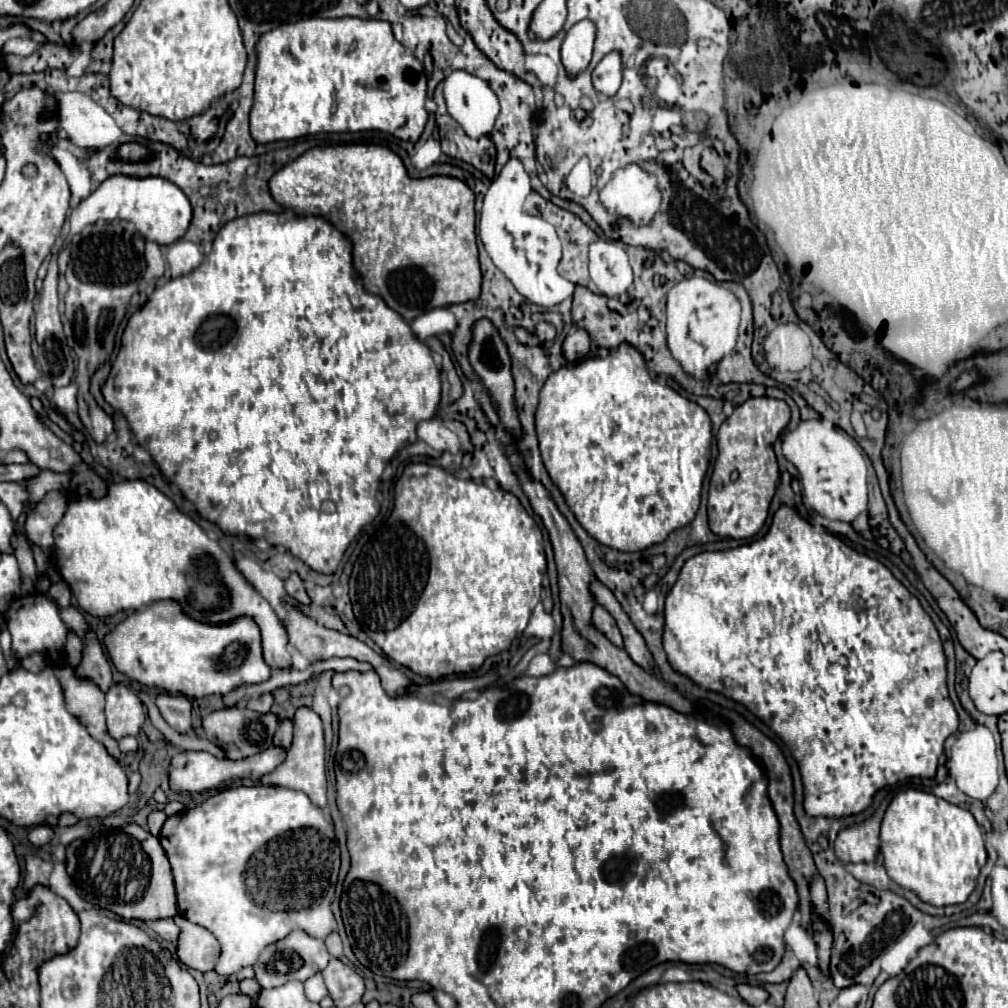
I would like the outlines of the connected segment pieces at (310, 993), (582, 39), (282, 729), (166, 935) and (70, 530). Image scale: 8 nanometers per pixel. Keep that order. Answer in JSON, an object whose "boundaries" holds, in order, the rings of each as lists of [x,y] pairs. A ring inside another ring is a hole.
{"boundaries":[[[[315,973],[311,979],[305,981],[305,995],[311,1001],[321,1001],[323,997],[327,997],[327,987],[323,983],[321,973]]],[[[587,19],[579,21],[567,31],[561,45],[561,63],[567,75],[575,77],[587,69],[593,53],[593,41],[595,41],[595,25]]],[[[281,721],[279,729],[277,729],[275,737],[273,737],[273,745],[275,745],[275,747],[289,749],[291,739],[293,739],[293,723],[291,723],[291,721]]],[[[171,919],[151,921],[149,927],[151,927],[161,939],[165,939],[165,941],[177,941],[177,937],[179,937],[179,927],[177,927]]],[[[131,479],[111,483],[107,487],[107,495],[99,499],[83,495],[75,501],[69,501],[63,519],[55,527],[53,559],[55,569],[71,587],[79,607],[93,617],[107,617],[119,611],[137,611],[161,599],[177,601],[187,617],[201,623],[231,623],[231,619],[237,617],[251,617],[261,631],[265,663],[271,669],[291,667],[291,655],[287,651],[287,631],[269,601],[263,599],[237,571],[231,553],[227,553],[217,541],[209,539],[207,533],[191,517],[181,513],[169,497],[165,497],[147,481]]]]}

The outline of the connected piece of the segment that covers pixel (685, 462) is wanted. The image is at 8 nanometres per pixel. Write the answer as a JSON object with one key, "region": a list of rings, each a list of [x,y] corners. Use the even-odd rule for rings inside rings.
{"region":[[[623,343],[619,345],[617,351],[611,351],[607,357],[593,357],[593,359],[585,359],[581,363],[575,365],[565,365],[559,371],[551,373],[549,379],[545,381],[545,385],[541,387],[539,393],[539,407],[537,407],[537,437],[539,437],[539,449],[541,449],[541,459],[545,463],[545,469],[551,477],[551,481],[559,487],[559,491],[563,493],[569,509],[573,511],[573,515],[577,517],[577,521],[581,523],[581,527],[599,543],[617,549],[617,551],[643,551],[651,545],[663,543],[667,539],[667,535],[679,527],[685,527],[687,523],[691,523],[695,519],[695,513],[699,509],[699,497],[701,497],[701,485],[703,485],[703,477],[707,473],[709,467],[709,447],[711,447],[711,419],[705,413],[705,409],[701,409],[697,403],[681,397],[677,391],[673,391],[667,385],[659,385],[651,379],[651,375],[647,373],[645,367],[645,359],[643,355],[633,349],[631,345]]]}

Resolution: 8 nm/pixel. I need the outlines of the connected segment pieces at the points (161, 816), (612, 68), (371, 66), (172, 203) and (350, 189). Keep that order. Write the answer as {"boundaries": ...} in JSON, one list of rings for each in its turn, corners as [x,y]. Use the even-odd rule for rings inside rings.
{"boundaries":[[[[151,811],[151,813],[149,813],[149,817],[147,817],[147,825],[149,825],[149,831],[151,831],[155,837],[159,835],[159,831],[161,831],[165,819],[167,819],[167,815],[165,815],[163,811]]],[[[609,53],[603,57],[603,61],[595,67],[593,71],[593,87],[597,93],[605,97],[613,97],[621,85],[621,55],[619,53]]],[[[359,17],[301,19],[261,35],[255,51],[257,69],[249,127],[251,137],[257,143],[289,141],[315,133],[345,131],[383,131],[397,139],[415,143],[427,123],[425,69],[417,57],[393,37],[393,31],[385,21]]],[[[113,175],[107,181],[103,181],[95,193],[91,193],[85,201],[81,201],[77,211],[73,211],[69,237],[79,233],[85,225],[95,223],[97,219],[105,219],[105,221],[127,219],[135,223],[137,231],[147,241],[169,245],[185,235],[191,221],[191,205],[189,199],[183,195],[183,191],[163,177],[133,179],[125,175]]],[[[335,145],[335,147],[313,147],[295,161],[287,163],[287,167],[279,169],[271,177],[271,197],[275,203],[279,203],[285,209],[291,209],[295,215],[321,215],[325,217],[337,231],[341,231],[351,241],[351,255],[353,255],[353,267],[363,279],[365,291],[379,295],[387,307],[397,311],[405,321],[413,321],[425,311],[431,311],[431,307],[445,307],[451,303],[465,303],[475,301],[481,293],[481,269],[479,269],[479,257],[477,257],[477,237],[475,237],[475,195],[473,191],[455,177],[427,177],[427,179],[411,179],[407,175],[407,169],[399,155],[395,155],[391,149],[381,145]]]]}

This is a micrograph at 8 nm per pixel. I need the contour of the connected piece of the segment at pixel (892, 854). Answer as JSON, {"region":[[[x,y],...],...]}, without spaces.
{"region":[[[907,789],[893,797],[885,811],[879,839],[887,875],[935,907],[965,903],[975,889],[979,869],[987,861],[983,833],[975,817],[967,809],[917,789]]]}

